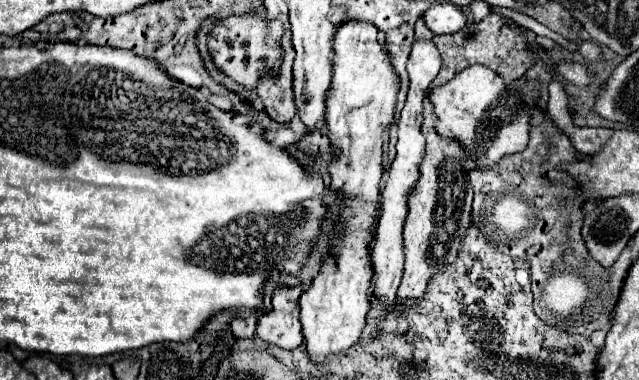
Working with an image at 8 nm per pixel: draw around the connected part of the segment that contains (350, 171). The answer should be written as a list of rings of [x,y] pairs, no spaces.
[[[344,22],[334,38],[334,64],[332,64],[332,84],[326,100],[326,126],[330,134],[330,142],[336,148],[336,156],[330,164],[332,190],[342,192],[346,198],[340,204],[340,216],[346,222],[346,236],[342,244],[336,248],[338,258],[332,264],[326,264],[322,272],[314,278],[312,286],[300,296],[300,322],[302,334],[306,340],[306,352],[314,364],[324,364],[330,356],[346,354],[358,340],[366,326],[366,314],[370,310],[370,278],[372,278],[372,262],[370,262],[370,240],[376,212],[376,200],[382,186],[384,174],[384,148],[386,148],[386,126],[394,120],[394,104],[398,94],[398,76],[392,70],[390,54],[382,50],[378,30],[370,22]]]

